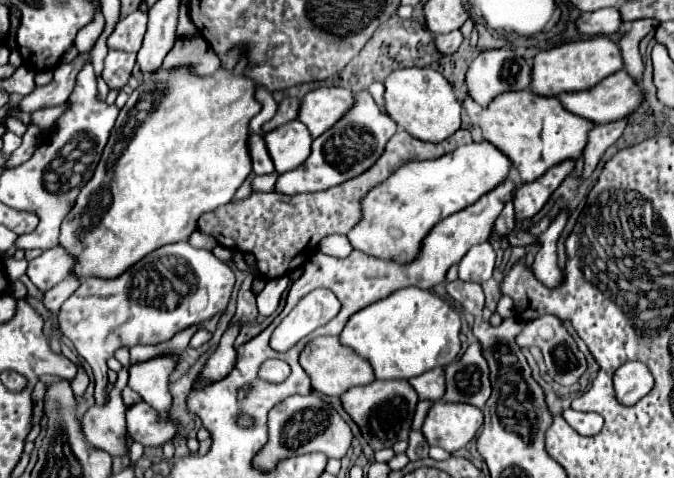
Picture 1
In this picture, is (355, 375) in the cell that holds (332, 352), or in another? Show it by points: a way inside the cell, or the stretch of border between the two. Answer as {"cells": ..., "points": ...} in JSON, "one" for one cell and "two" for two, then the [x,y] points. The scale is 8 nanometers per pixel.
{"cells":"one","points":[[339,364]]}

